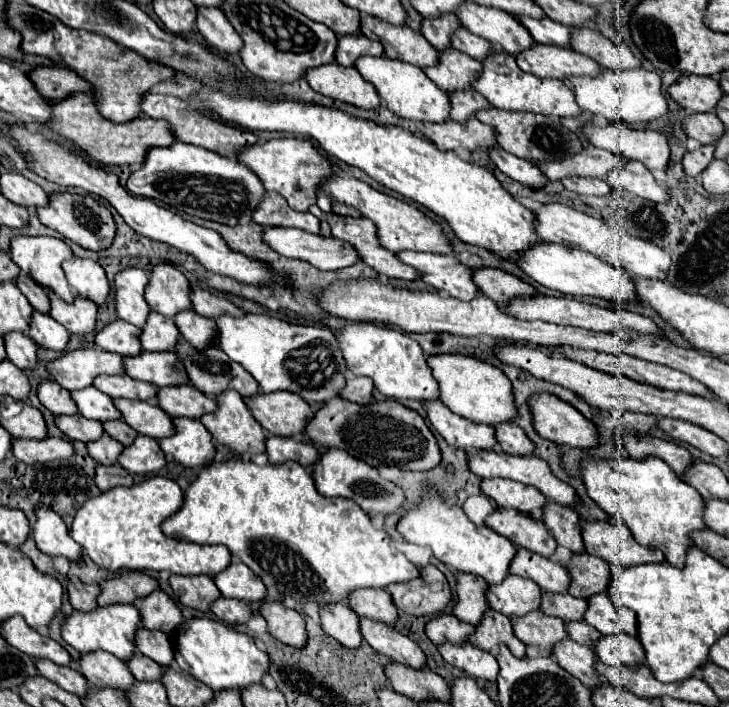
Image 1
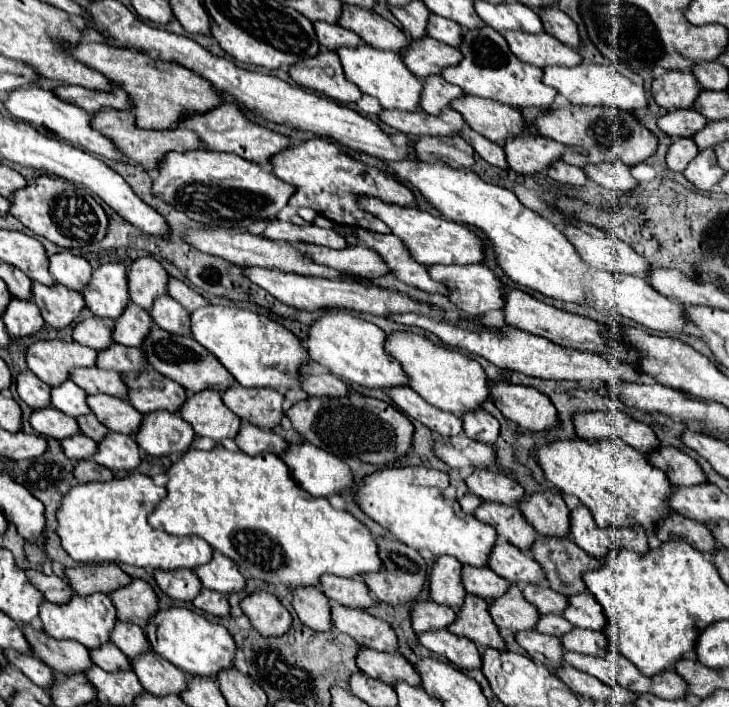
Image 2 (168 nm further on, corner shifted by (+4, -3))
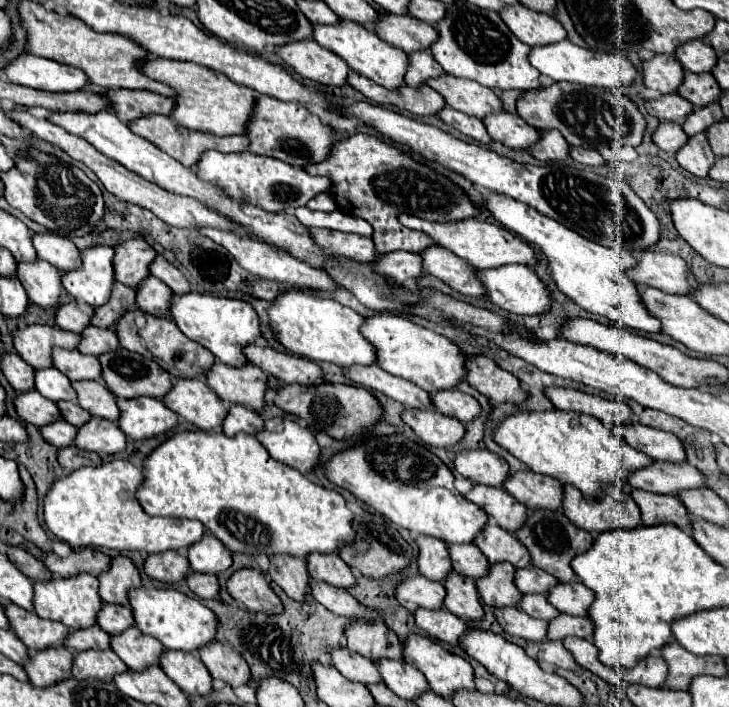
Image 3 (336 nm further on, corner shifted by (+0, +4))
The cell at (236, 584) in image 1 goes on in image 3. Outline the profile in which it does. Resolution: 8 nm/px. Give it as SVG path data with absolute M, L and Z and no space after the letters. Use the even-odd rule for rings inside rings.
M205 534L201 542L189 546L187 558L191 562L191 570L199 574L219 574L229 570L233 564L231 552L209 534Z

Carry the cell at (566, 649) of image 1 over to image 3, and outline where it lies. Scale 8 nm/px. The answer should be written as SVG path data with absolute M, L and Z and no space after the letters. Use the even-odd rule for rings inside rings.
M497 608L495 616L507 634L525 638L527 642L547 640L547 622L531 618L521 608Z

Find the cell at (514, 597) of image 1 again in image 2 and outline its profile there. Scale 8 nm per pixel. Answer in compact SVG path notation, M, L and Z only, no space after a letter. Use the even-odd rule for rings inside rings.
M463 565L461 581L467 593L473 593L483 599L495 599L505 593L509 583L501 579L497 573L493 573L487 565L485 567L469 567Z

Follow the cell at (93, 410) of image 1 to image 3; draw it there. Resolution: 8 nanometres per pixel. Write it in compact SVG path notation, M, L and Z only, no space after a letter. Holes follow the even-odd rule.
M57 368L37 370L35 372L35 390L53 402L59 402L59 400L77 402L77 392L73 390L69 378L63 372L59 372Z

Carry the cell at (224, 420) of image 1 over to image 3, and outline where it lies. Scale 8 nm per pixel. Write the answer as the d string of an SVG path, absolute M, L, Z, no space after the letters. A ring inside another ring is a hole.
M203 378L177 380L163 402L201 430L223 424L229 412L227 404L205 384Z

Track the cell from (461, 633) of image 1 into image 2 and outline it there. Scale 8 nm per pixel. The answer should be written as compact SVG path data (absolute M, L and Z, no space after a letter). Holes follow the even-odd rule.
M417 601L411 607L411 623L415 633L431 631L431 629L445 629L455 621L455 611L451 607L427 601Z

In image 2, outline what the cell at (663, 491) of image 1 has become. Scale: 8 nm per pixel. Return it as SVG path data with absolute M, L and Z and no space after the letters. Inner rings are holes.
M565 439L549 441L531 449L531 457L543 469L545 479L561 493L575 495L593 515L599 527L645 527L647 535L653 535L657 519L671 513L667 507L667 495L671 483L663 471L647 463L641 451L625 445L621 439Z

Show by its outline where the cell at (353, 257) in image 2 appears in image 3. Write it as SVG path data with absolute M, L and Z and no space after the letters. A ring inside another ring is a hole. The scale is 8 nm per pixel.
M395 250L387 254L379 254L375 268L397 282L413 280L421 274L421 260L417 260L417 254L407 250Z

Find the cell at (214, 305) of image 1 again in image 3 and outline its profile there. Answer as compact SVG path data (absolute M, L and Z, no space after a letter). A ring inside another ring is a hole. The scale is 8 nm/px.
M161 254L157 256L157 260L151 264L151 274L157 276L159 280L163 280L173 292L177 294L187 294L191 292L191 284L187 282L187 278L171 264L167 262Z

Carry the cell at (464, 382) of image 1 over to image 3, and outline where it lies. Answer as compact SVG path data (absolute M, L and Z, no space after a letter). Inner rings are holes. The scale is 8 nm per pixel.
M375 314L363 324L363 336L377 348L377 366L393 376L401 376L429 394L441 390L455 390L465 380L467 362L463 350L449 338L413 324L411 320L395 314Z

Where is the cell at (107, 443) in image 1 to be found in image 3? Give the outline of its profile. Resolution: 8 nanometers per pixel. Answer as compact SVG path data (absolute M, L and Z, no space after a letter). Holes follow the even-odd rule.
M59 420L41 428L41 434L45 436L45 440L49 440L49 444L57 448L67 448L67 446L73 446L77 438L77 428L65 420Z

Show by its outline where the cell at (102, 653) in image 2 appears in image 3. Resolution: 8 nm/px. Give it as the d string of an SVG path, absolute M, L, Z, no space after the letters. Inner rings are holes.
M87 628L85 632L71 632L65 646L75 650L109 650L111 636L101 628Z

